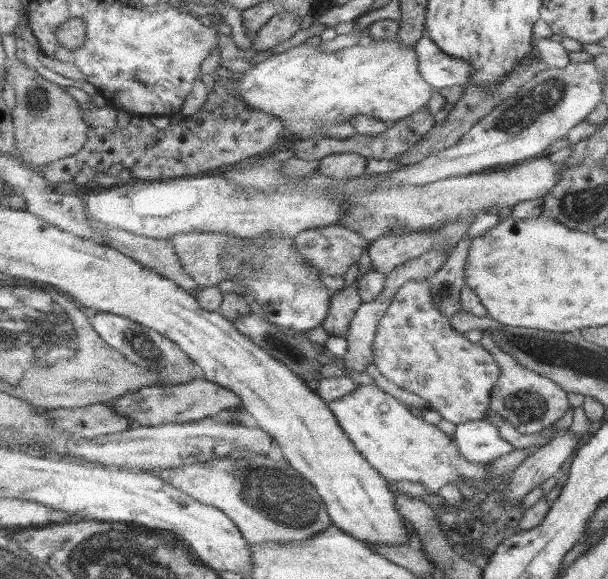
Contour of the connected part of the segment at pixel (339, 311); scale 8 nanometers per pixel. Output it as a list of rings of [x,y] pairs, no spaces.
[[[357,284],[334,293],[332,310],[323,327],[332,336],[345,336],[351,332],[351,325],[357,312],[365,303]]]

